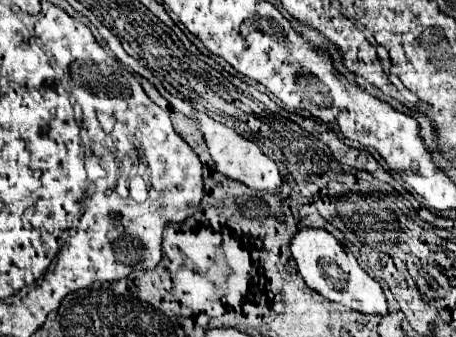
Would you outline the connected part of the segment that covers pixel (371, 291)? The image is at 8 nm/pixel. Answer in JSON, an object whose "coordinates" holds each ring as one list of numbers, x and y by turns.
{"coordinates":[[300,229,290,239,290,253,296,261,298,273,304,277,306,285,330,301,342,303,344,307,356,309,360,313,386,313,386,297,376,279,372,279,356,261,356,257,326,229]]}

